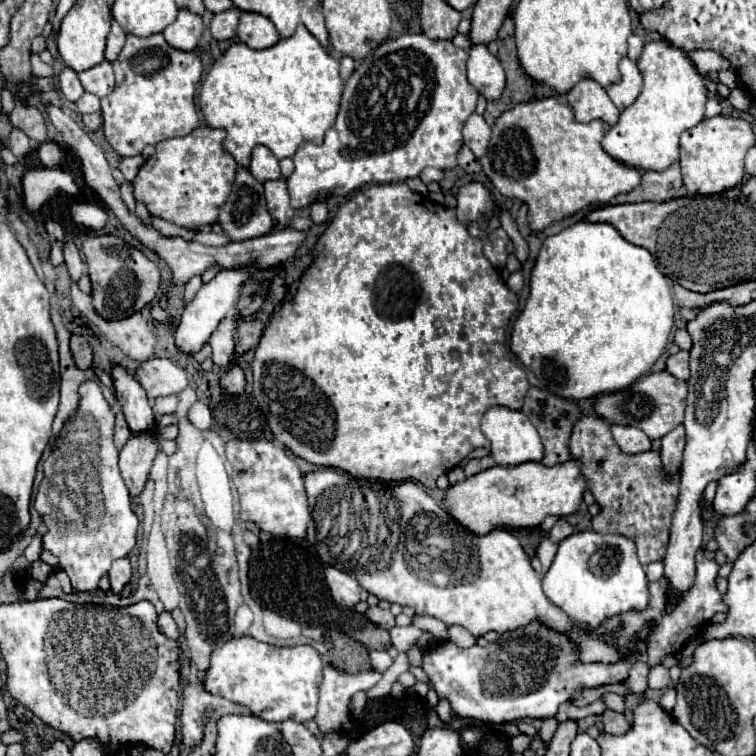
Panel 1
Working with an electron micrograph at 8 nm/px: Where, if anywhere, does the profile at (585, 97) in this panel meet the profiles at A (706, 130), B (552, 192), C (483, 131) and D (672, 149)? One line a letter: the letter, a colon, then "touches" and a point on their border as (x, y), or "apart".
A: apart
B: touches (581, 121)
C: apart
D: touches (616, 122)

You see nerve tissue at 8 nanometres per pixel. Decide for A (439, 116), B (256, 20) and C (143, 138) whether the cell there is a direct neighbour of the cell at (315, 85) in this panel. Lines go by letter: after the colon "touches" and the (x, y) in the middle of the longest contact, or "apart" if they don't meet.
A: touches (328, 130)
B: touches (258, 49)
C: touches (196, 100)

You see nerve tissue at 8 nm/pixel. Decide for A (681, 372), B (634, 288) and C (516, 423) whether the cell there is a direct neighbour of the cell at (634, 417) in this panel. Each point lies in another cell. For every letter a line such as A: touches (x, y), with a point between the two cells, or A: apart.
A: touches (674, 375)
B: touches (622, 389)
C: apart

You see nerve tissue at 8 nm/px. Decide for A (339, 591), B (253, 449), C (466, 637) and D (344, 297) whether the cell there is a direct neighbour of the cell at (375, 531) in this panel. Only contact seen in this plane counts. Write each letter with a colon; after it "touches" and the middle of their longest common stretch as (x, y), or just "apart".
A: touches (346, 573)
B: touches (308, 500)
C: touches (465, 628)
D: touches (396, 482)

